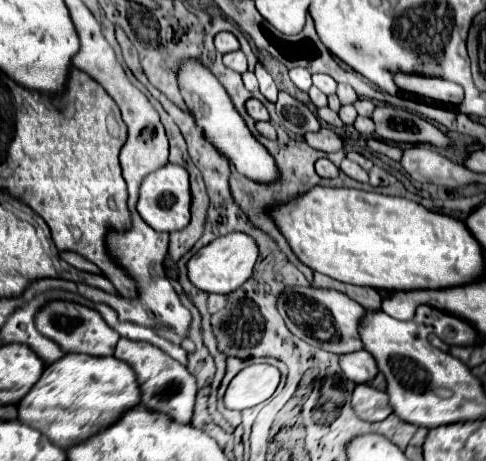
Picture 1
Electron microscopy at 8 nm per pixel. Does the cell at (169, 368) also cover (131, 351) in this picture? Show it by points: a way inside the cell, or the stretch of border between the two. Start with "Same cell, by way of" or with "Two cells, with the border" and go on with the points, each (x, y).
Same cell, by way of (153, 355)

